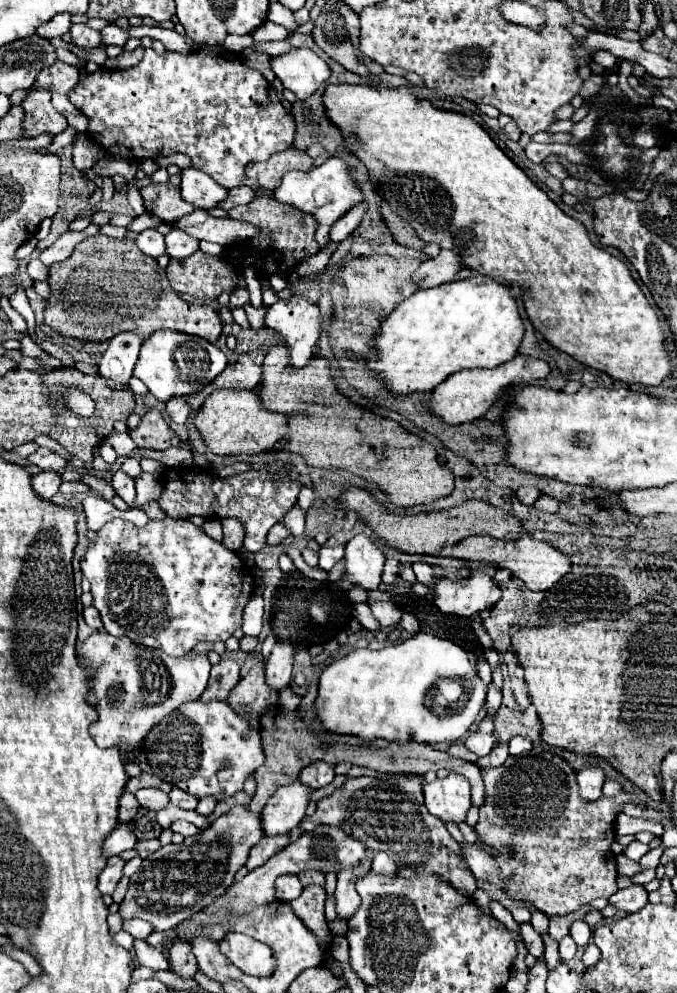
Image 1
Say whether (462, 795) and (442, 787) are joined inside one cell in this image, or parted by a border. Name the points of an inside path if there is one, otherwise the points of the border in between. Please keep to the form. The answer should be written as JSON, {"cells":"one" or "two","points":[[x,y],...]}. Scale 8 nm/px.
{"cells":"one","points":[[455,786]]}

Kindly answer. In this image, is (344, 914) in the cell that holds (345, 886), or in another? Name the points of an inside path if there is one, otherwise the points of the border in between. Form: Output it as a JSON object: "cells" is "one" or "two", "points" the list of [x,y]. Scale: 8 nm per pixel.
{"cells":"one","points":[[343,900]]}

